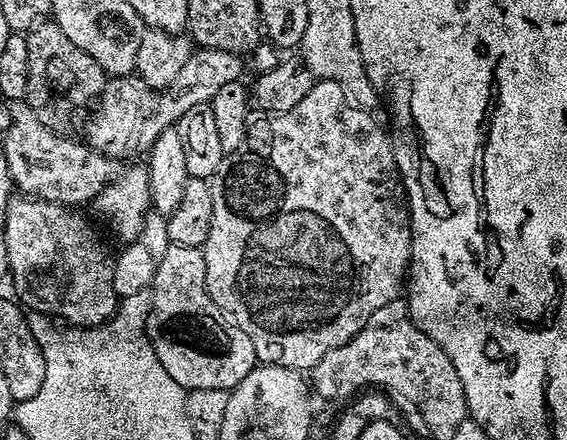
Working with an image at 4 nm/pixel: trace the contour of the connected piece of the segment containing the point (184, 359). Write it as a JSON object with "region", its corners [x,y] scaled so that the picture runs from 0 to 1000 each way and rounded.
{"region":[[[307,555],[296,559],[286,593],[275,598],[275,623],[265,664],[268,695],[257,723],[261,770],[286,834],[293,834],[300,861],[312,866],[326,889],[356,880],[384,880],[407,889],[451,836],[451,800],[441,770],[434,770],[434,752],[414,739],[381,695],[377,680],[370,680],[363,643],[363,589],[353,566]]]}

